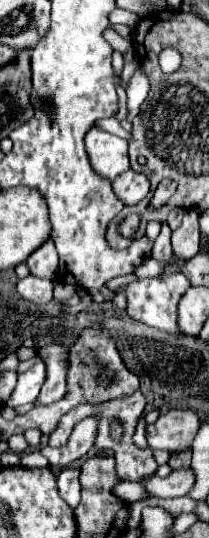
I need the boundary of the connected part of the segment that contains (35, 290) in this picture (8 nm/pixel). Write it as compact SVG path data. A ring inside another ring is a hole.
M29 275L25 279L19 279L17 293L33 303L49 303L53 299L53 283L49 279Z

